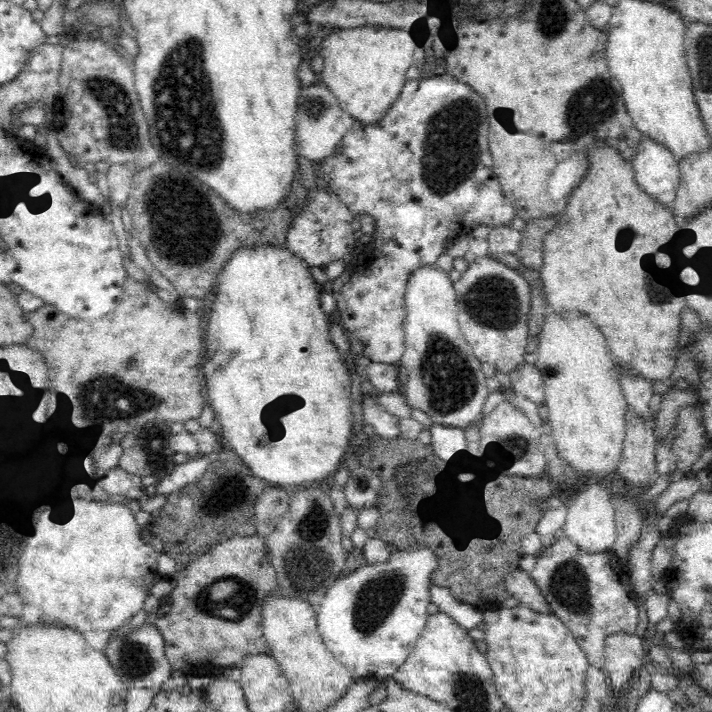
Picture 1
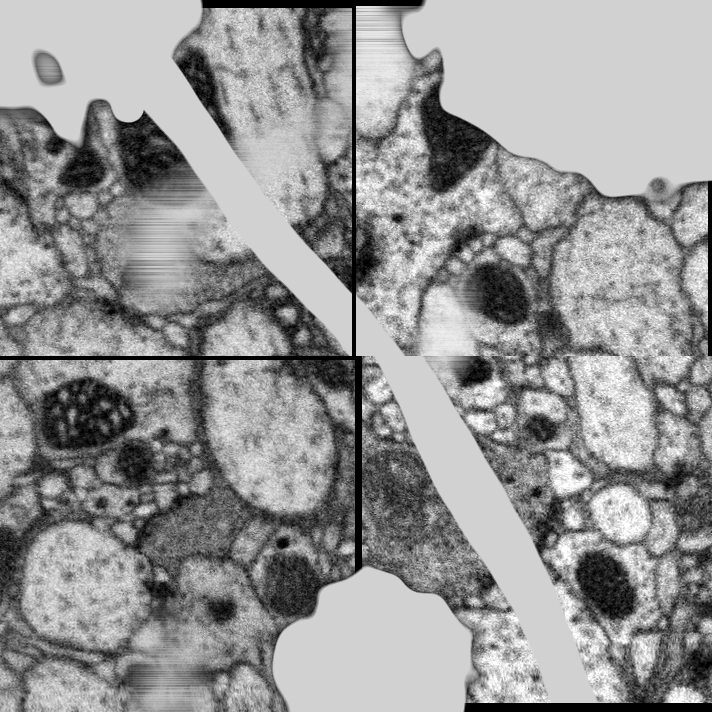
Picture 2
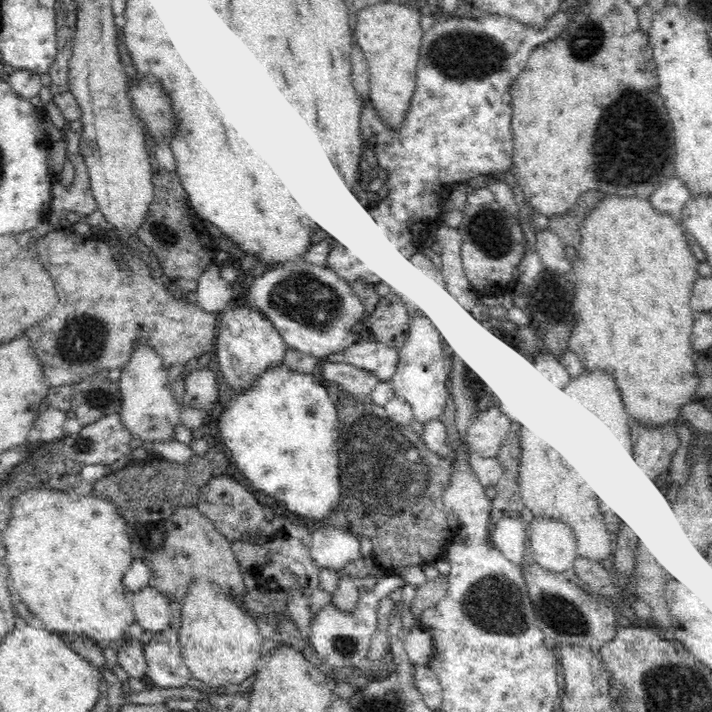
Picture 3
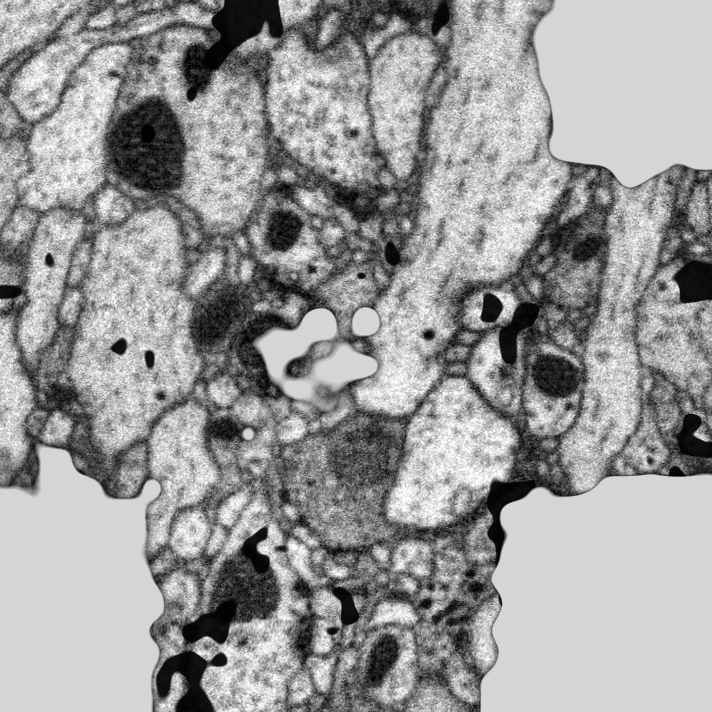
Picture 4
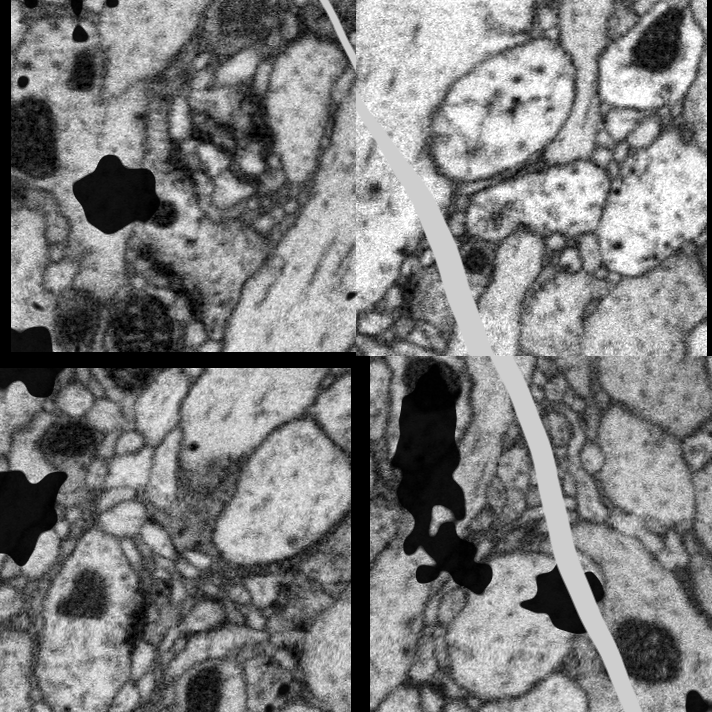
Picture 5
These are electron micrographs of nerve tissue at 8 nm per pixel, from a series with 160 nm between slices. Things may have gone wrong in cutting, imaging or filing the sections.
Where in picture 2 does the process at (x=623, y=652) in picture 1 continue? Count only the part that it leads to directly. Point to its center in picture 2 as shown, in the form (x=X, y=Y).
(x=644, y=653)

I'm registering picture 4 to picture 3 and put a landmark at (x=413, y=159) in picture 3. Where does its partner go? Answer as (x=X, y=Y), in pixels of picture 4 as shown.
(x=369, y=167)

